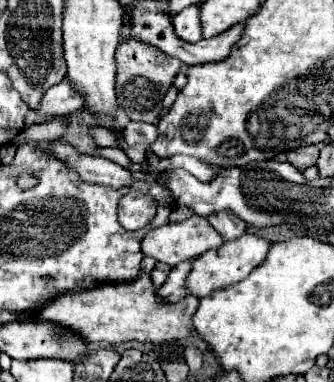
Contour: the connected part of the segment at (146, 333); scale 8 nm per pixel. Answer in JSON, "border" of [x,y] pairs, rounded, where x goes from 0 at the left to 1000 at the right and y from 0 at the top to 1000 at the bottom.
{"border":[[[425,715],[407,736],[365,741],[311,741],[275,762],[192,767],[132,798],[108,835],[162,840],[234,866],[257,893],[317,893],[317,898],[377,898],[377,893],[455,893],[455,898],[509,898],[557,887],[581,872],[575,825],[587,819],[599,783],[557,772],[527,793],[473,772],[455,725]]]}

